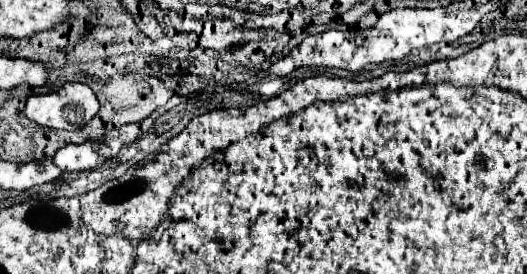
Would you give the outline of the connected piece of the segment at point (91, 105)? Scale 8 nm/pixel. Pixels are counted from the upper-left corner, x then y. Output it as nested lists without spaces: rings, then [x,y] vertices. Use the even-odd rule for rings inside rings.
[[[66,82],[56,92],[30,96],[26,116],[40,126],[78,130],[98,114],[98,108],[98,98],[88,84]]]

